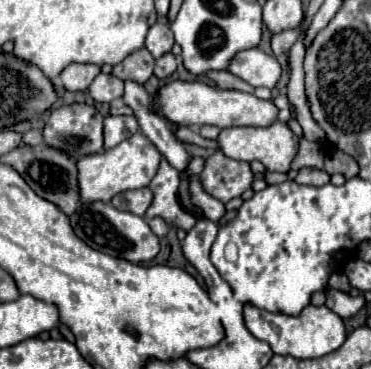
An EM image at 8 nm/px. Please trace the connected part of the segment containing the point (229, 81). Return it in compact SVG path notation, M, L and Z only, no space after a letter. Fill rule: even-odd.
M209 72L207 74L219 88L235 88L235 90L241 90L241 92L253 92L253 86L247 84L245 80L241 80L239 76L233 76L231 72Z

